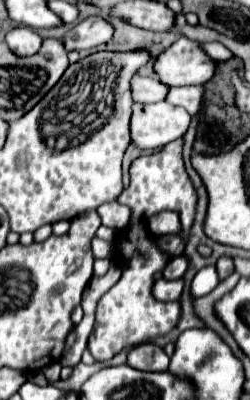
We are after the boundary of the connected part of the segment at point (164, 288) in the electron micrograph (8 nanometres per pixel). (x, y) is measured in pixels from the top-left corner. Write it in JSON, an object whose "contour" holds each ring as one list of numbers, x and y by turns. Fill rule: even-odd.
{"contour":[[163,278,155,281,152,294,155,299,163,302,178,300,184,288,183,280,165,280]]}

